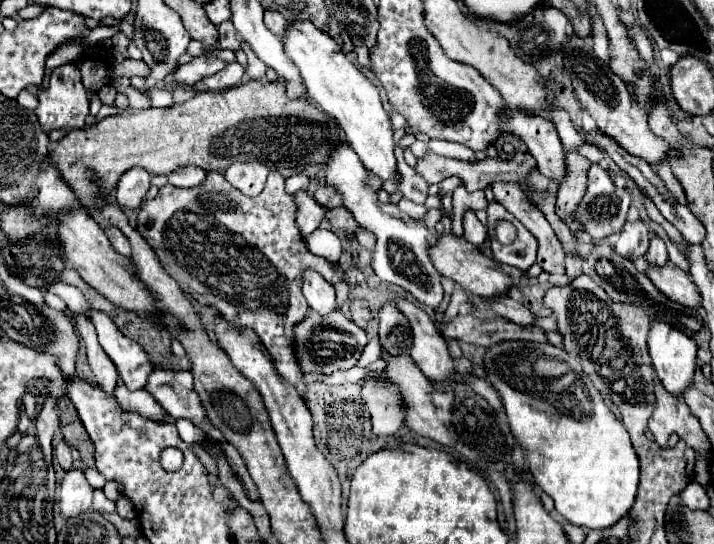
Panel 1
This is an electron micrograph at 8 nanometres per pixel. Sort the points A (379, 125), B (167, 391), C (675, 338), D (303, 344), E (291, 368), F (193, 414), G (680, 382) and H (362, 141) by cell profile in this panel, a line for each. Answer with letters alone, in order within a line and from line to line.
A H
B F
C G
D
E

